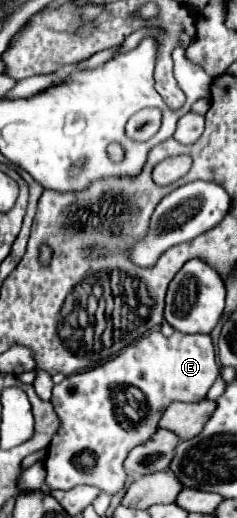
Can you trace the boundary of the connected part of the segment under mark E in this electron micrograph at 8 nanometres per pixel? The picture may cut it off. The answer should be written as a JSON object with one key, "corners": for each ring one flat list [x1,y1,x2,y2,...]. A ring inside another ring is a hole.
{"corners":[[159,328,146,331,104,365,68,375,52,389,50,403,54,405,62,425,46,449,46,485,50,489,94,485,110,495,118,493,126,481,126,473,122,469,126,451,154,435,158,429,158,417,162,417,162,409,166,409,166,405,174,401,202,401,208,389,214,385,216,377,218,365,210,335,184,335,174,331,172,337,164,337],[128,385,144,393,146,415,138,425,124,429,114,415,112,389],[82,451,94,457,94,467,76,467,76,457,82,455]]}

